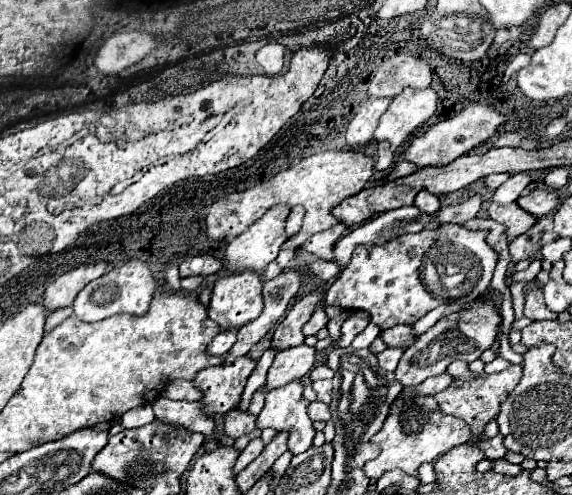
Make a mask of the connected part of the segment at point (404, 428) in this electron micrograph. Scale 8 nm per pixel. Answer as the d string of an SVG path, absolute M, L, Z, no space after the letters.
M403 394L397 396L389 408L389 416L383 422L383 428L371 438L379 448L381 454L365 464L365 474L369 478L379 478L383 472L387 470L403 470L409 476L417 474L419 464L423 462L433 462L435 458L443 456L447 450L451 450L453 446L459 444L473 444L473 446L481 446L481 450L485 452L485 458L489 460L497 460L503 458L507 448L503 446L503 438L501 434L487 438L487 436L473 436L469 426L455 416L445 416L441 414L441 410L437 410L437 402L433 396L423 396L423 394Z

